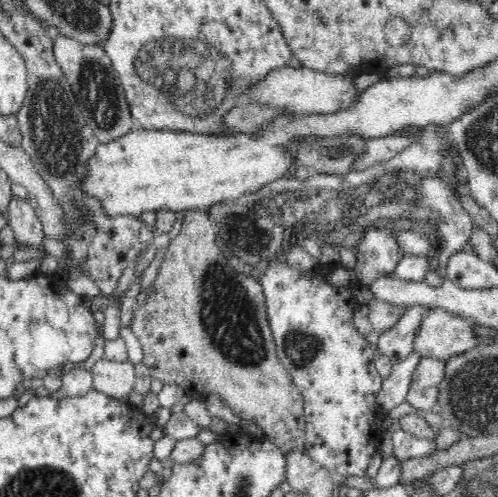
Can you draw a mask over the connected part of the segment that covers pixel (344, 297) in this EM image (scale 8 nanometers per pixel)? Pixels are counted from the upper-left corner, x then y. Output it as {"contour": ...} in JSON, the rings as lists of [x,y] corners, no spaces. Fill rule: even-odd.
{"contour":[[[282,258],[268,265],[260,281],[278,358],[304,400],[306,428],[303,452],[336,477],[365,477],[383,435],[382,424],[386,414],[377,402],[383,378],[375,367],[374,347],[366,343],[354,326],[354,307],[358,303],[352,295],[352,287],[335,287],[326,281],[332,269],[333,265],[318,265],[312,274],[302,275],[298,268],[288,266]]]}

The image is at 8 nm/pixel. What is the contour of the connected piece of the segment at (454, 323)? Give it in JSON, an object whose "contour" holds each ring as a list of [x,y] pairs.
{"contour":[[[432,307],[422,318],[413,350],[418,351],[421,357],[434,357],[446,362],[481,348],[482,339],[474,333],[475,324],[462,315]]]}

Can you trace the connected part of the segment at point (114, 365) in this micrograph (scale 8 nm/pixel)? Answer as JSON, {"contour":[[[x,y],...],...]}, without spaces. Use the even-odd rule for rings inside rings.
{"contour":[[[104,356],[91,366],[93,389],[124,400],[134,388],[134,364],[108,360]]]}

